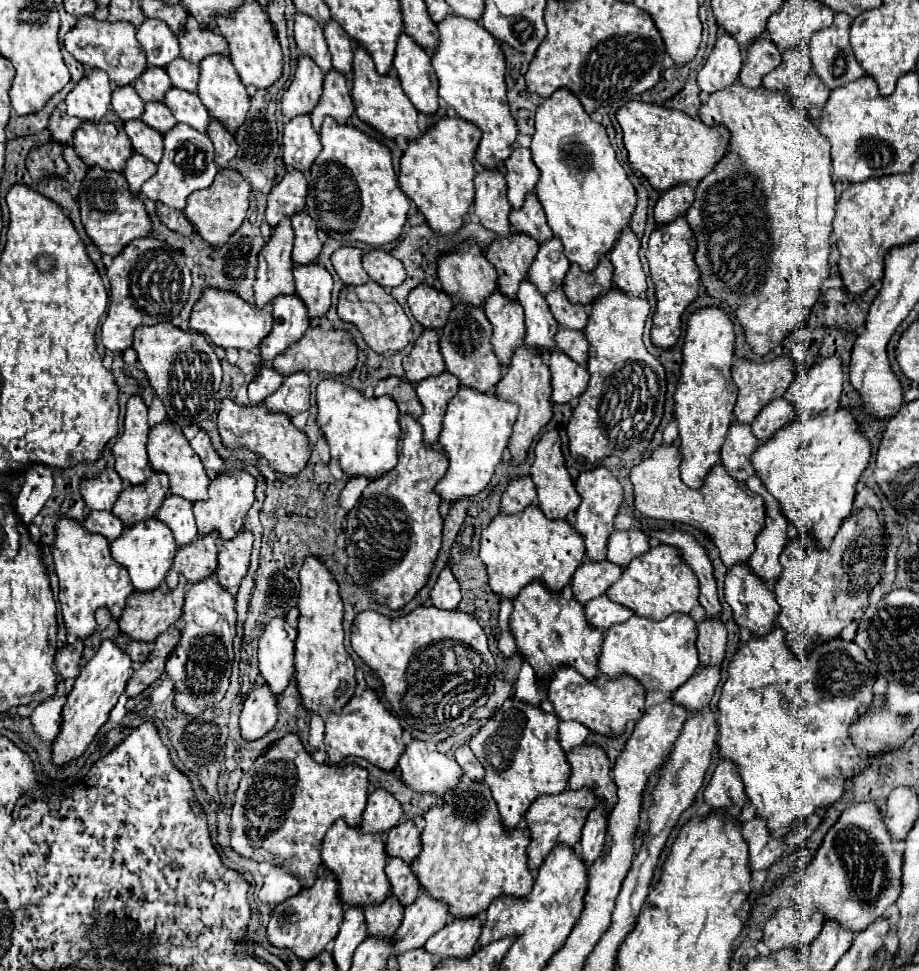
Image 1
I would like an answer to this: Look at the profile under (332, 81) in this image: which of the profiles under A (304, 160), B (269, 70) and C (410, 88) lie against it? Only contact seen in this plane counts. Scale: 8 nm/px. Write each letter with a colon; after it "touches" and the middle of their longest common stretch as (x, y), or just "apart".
A: touches (312, 124)
B: apart
C: apart

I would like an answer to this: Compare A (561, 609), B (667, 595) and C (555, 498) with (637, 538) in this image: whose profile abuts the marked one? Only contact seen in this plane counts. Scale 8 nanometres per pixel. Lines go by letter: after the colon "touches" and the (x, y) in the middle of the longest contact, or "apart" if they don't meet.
A: apart
B: touches (635, 557)
C: apart

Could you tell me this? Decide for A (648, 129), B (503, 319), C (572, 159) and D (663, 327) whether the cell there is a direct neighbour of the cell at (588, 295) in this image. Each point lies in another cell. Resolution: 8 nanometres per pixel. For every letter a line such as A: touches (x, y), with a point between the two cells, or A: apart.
A: apart
B: apart
C: touches (592, 268)
D: apart

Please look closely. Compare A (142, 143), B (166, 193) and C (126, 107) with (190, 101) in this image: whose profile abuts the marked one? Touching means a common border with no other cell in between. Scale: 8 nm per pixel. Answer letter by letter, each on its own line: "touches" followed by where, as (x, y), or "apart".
A: apart
B: touches (192, 126)
C: apart

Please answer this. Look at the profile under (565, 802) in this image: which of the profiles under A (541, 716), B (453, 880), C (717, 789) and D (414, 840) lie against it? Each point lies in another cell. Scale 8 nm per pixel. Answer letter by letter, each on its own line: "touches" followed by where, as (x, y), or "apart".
A: touches (544, 794)
B: touches (526, 851)
C: apart
D: apart

